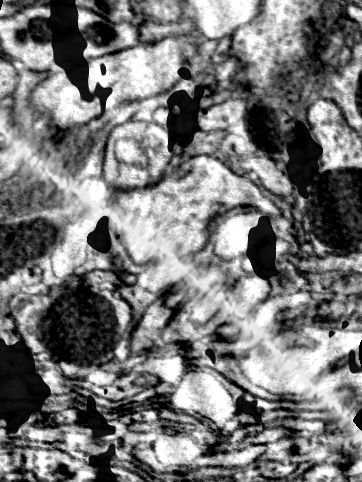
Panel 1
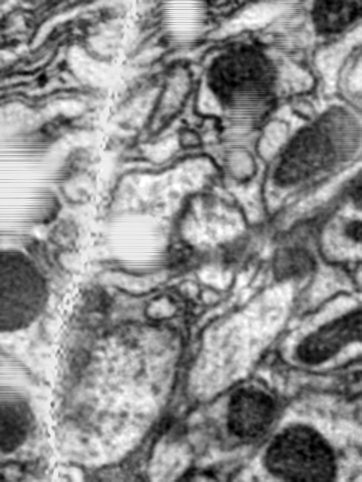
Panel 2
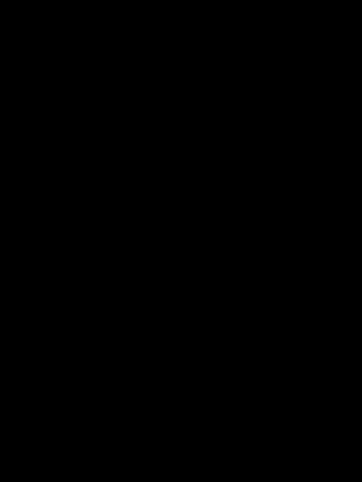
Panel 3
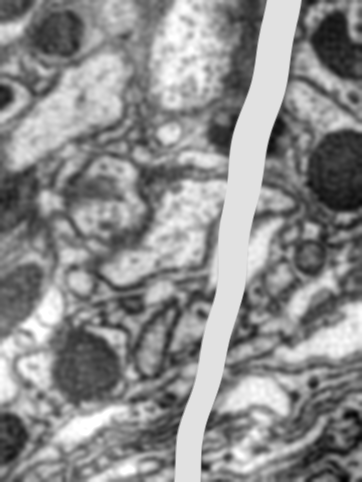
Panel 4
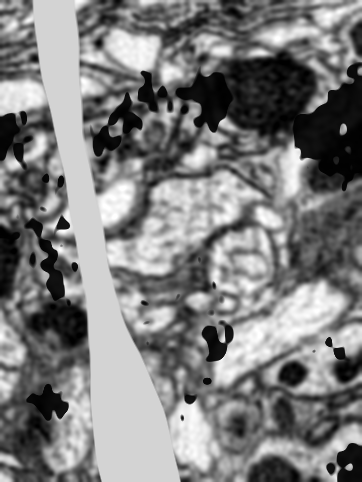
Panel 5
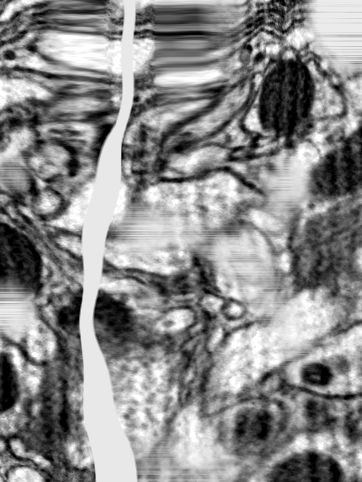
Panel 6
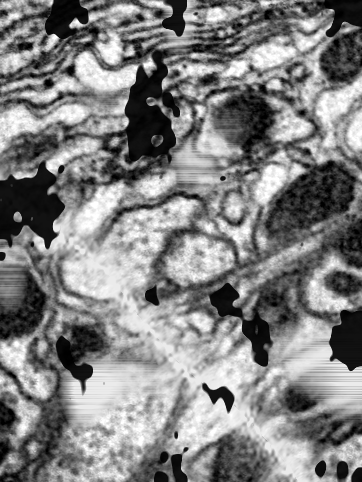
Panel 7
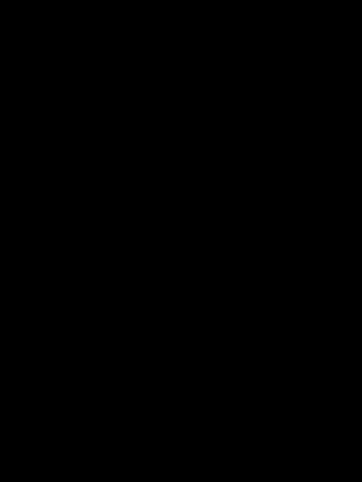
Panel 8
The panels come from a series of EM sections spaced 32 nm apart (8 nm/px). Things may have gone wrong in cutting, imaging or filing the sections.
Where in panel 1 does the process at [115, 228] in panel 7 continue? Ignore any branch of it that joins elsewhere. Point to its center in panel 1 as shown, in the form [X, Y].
[170, 217]

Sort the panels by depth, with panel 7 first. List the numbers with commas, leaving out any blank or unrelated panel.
7, 2, 4, 6, 5, 1

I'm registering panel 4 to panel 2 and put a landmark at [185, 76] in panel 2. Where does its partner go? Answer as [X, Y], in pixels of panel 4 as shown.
[142, 366]

